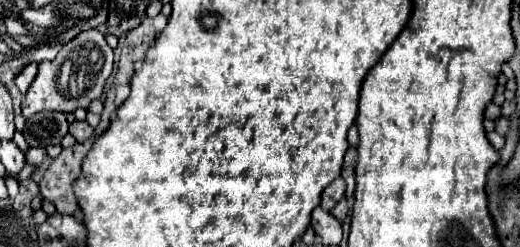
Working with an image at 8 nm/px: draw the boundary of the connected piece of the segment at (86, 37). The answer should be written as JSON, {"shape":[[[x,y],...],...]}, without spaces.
{"shape":[[[87,30],[67,42],[55,60],[41,62],[39,74],[33,80],[31,88],[27,90],[21,114],[31,118],[43,110],[57,110],[57,112],[75,112],[77,108],[87,108],[93,100],[101,98],[107,78],[113,72],[113,48],[107,44],[101,30]]]}

